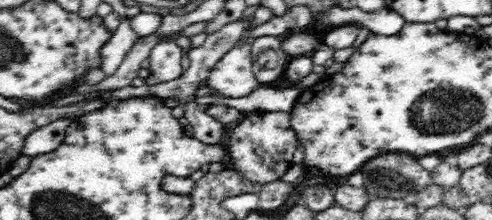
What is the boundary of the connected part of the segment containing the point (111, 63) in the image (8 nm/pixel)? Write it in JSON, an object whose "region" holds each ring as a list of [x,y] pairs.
{"region":[[[121,18],[119,28],[112,33],[111,38],[99,50],[99,55],[101,55],[99,68],[105,72],[107,77],[121,66],[125,55],[138,39],[138,35],[131,27],[130,18]]]}

